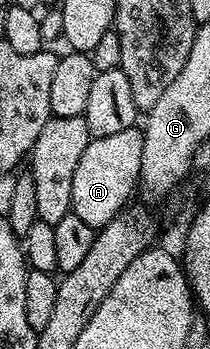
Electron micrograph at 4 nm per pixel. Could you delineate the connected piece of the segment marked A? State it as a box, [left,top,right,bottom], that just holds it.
[71,126,143,230]

